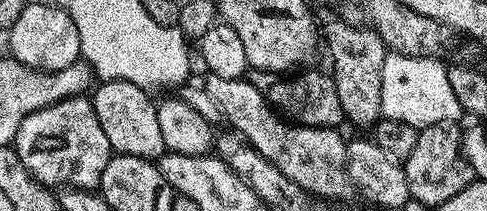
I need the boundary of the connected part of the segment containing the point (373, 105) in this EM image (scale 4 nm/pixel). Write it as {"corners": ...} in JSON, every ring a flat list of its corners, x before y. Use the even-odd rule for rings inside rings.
{"corners":[[337,16,323,20,323,44,329,47,329,56,333,59,331,75,335,90,339,90,339,102,348,123,372,126,382,119,380,108,380,80,383,74,383,62,387,49,383,38,374,28,362,26,356,28]]}

